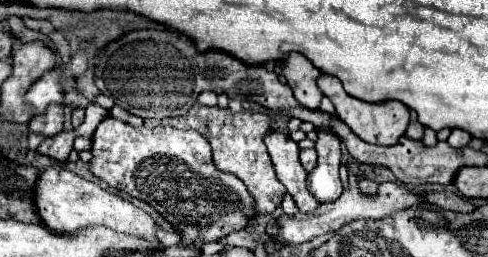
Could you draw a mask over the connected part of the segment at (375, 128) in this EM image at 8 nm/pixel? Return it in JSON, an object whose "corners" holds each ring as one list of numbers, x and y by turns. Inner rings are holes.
{"corners":[[320,74,318,88,322,90,324,96,328,96,332,100,332,104,336,106,338,118,346,126,350,126,352,132,356,132,362,140,372,142,372,144,390,146,390,144,396,144,400,136,404,136,410,114,408,114,408,108,402,102,396,102,396,100,390,100,390,102,364,102,364,100,358,100,358,98,346,94,346,90,342,88,342,82,336,76,328,76,328,74]]}

